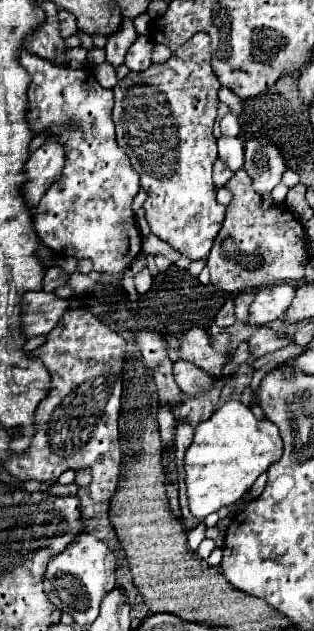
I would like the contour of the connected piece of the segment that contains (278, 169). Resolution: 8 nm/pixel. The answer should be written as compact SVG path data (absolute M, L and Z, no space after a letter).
M250 139L246 143L244 171L250 175L254 191L258 195L266 195L280 183L286 165L284 165L284 157L270 141Z

